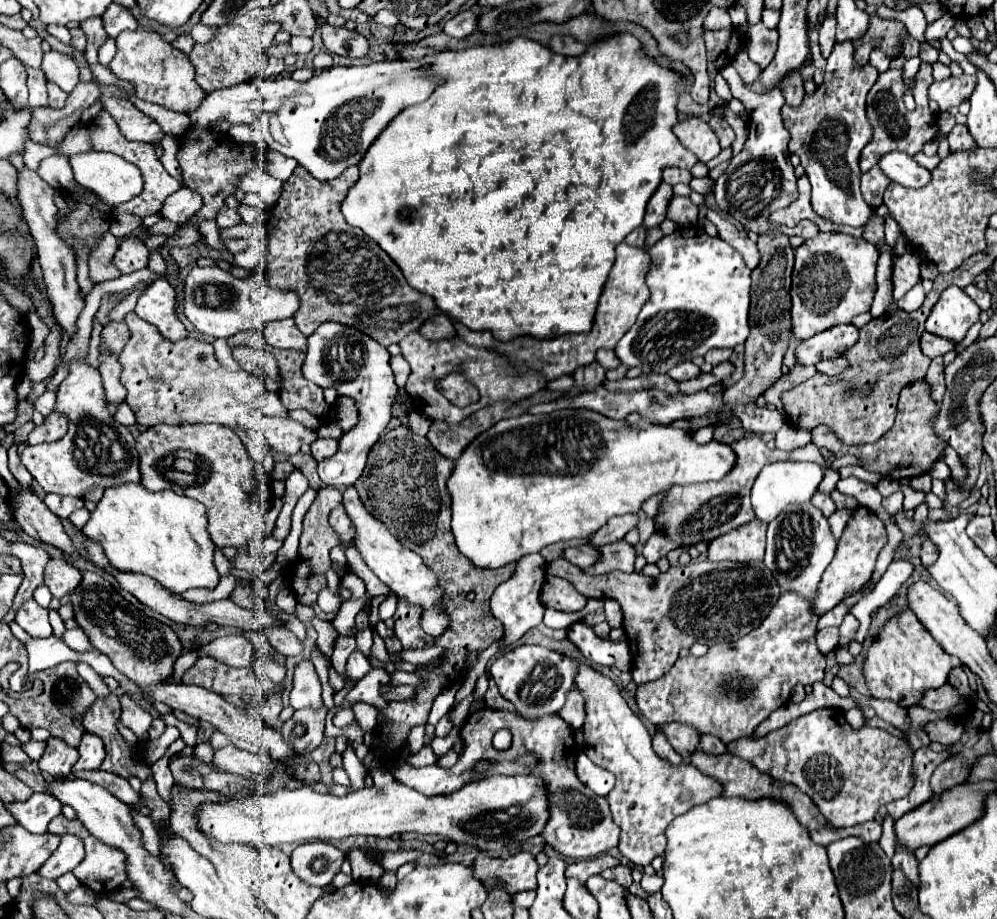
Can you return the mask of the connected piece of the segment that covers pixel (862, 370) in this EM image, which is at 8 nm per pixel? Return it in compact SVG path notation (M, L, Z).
M964 263L948 275L938 275L934 279L934 289L926 295L920 309L908 313L892 307L882 317L872 319L866 327L862 327L860 341L842 355L850 363L850 367L838 375L838 381L824 381L824 387L816 387L814 377L810 377L804 383L782 393L786 423L806 431L812 431L818 425L826 425L846 445L874 443L876 439L880 439L894 423L900 389L916 379L922 379L928 371L930 359L920 351L918 341L932 305L938 301L940 293L946 287L958 285L960 289L964 289L966 285L970 285L980 273L978 267L980 265L976 263Z

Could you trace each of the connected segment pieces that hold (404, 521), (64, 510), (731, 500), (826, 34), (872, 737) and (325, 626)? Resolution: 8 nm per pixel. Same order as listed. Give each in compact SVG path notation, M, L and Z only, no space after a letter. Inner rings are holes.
M398 427L380 435L368 455L364 475L360 475L360 479L354 483L366 509L376 515L404 547L416 551L440 579L440 589L444 591L440 607L444 615L452 619L452 623L448 623L448 631L434 637L434 645L444 647L444 655L438 659L440 663L430 669L418 665L414 673L420 675L422 683L416 687L416 693L406 701L390 701L380 711L384 715L384 725L376 727L372 745L374 753L382 755L380 767L392 767L394 757L400 755L410 731L416 725L426 725L434 697L464 679L468 655L480 653L492 641L504 635L504 627L490 613L488 601L494 589L510 579L516 563L504 565L500 571L478 569L454 545L454 535L450 531L450 497L446 491L446 479L452 473L452 465L454 461L442 457L426 437L412 435L406 427ZM468 591L476 591L474 601L466 601ZM382 747L386 747L386 751L382 751Z
M46 495L46 497L44 497L44 503L48 505L48 509L50 509L52 513L56 513L56 515L62 517L62 519L70 517L72 511L76 511L76 509L80 509L80 507L84 505L84 503L82 503L80 499L76 499L76 497L62 497L62 495Z
M746 435L744 439L732 443L732 449L736 453L736 465L728 473L728 477L720 481L708 481L708 483L696 483L696 485L684 485L684 487L672 487L668 491L668 497L664 499L664 505L660 507L660 515L656 517L656 527L664 529L666 535L678 543L680 547L694 545L698 541L710 541L718 535L724 535L748 521L754 519L754 511L750 505L750 489L754 479L758 477L760 469L766 463L772 461L816 461L822 467L828 467L826 459L822 457L820 449L814 443L808 443L804 447L798 447L790 453L780 449L768 449L766 443L758 435Z
M834 17L824 19L824 23L822 23L822 27L820 27L820 39L818 39L818 43L820 43L822 57L826 57L826 59L828 59L830 53L832 53L834 33L836 33L836 21L834 21Z
M816 709L812 713L806 713L782 729L770 731L768 735L760 739L744 737L736 739L726 745L728 753L738 755L746 761L750 761L760 771L772 775L778 781L792 783L800 787L800 791L806 791L808 797L814 799L816 807L820 807L820 813L832 823L832 827L854 827L866 821L872 821L878 813L878 809L890 801L902 799L912 791L912 783L916 781L916 775L912 775L912 747L906 739L896 737L884 729L872 729L868 725L854 729L846 719L842 709Z
M312 619L312 625L314 625L314 629L317 632L317 645L322 649L322 653L326 653L326 655L330 655L330 651L333 651L334 639L338 637L338 633L334 631L334 627L332 627L331 623L326 623L326 621L322 621L322 619Z

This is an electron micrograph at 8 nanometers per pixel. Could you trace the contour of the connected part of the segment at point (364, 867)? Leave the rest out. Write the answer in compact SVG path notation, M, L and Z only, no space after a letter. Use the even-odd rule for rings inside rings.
M354 847L354 849L346 851L346 857L348 857L350 865L352 865L352 879L354 879L354 881L378 883L378 879L380 879L380 875L382 875L384 869L382 869L380 865L372 863L372 861L366 857L364 851L360 851L360 849Z

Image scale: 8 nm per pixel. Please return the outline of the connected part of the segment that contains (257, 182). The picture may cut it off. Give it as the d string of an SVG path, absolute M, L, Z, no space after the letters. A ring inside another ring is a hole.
M254 169L252 173L248 171L242 179L240 179L240 185L238 185L244 193L254 193L258 197L270 197L270 207L274 207L280 199L280 193L282 193L282 181L274 179L272 175L268 175L264 169Z

